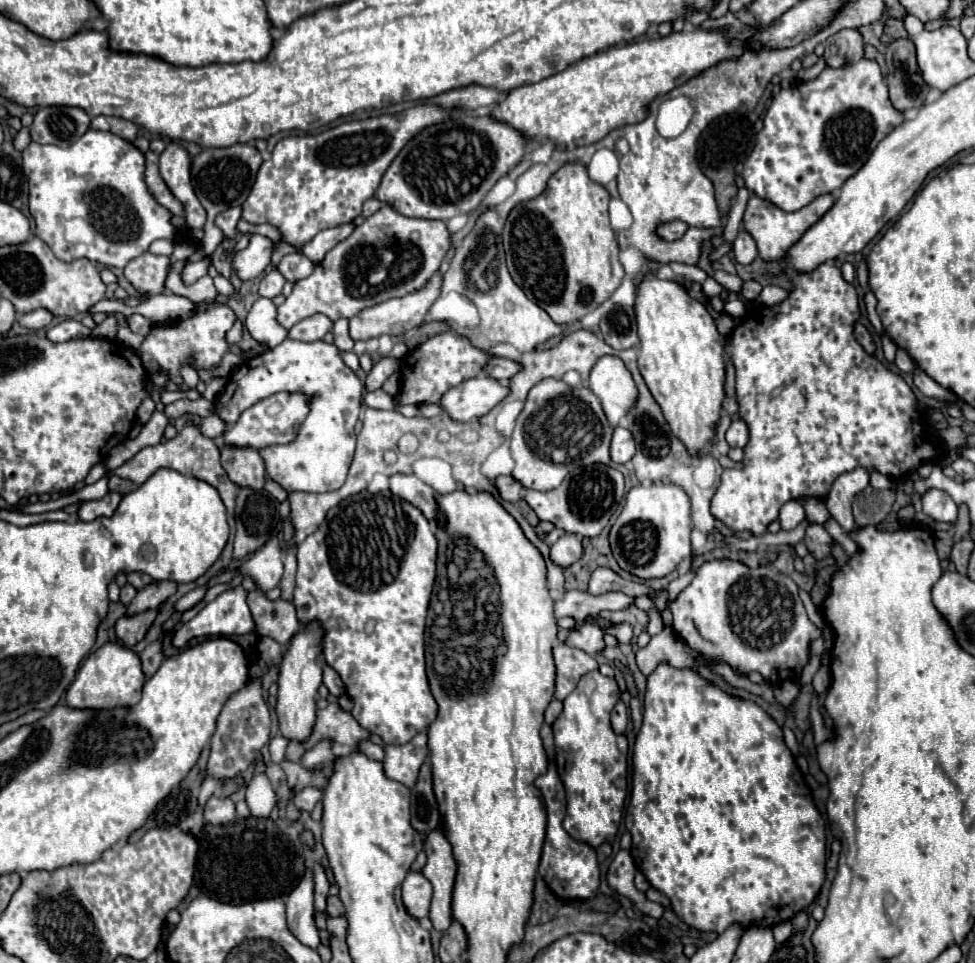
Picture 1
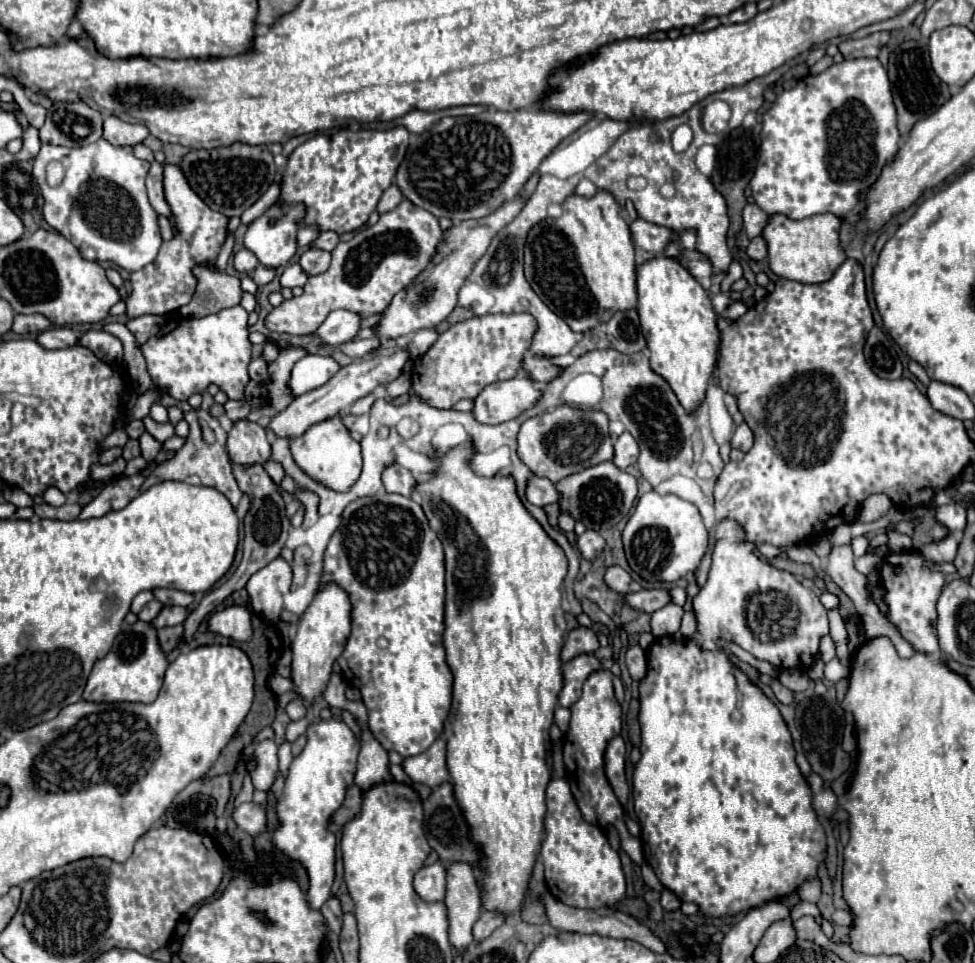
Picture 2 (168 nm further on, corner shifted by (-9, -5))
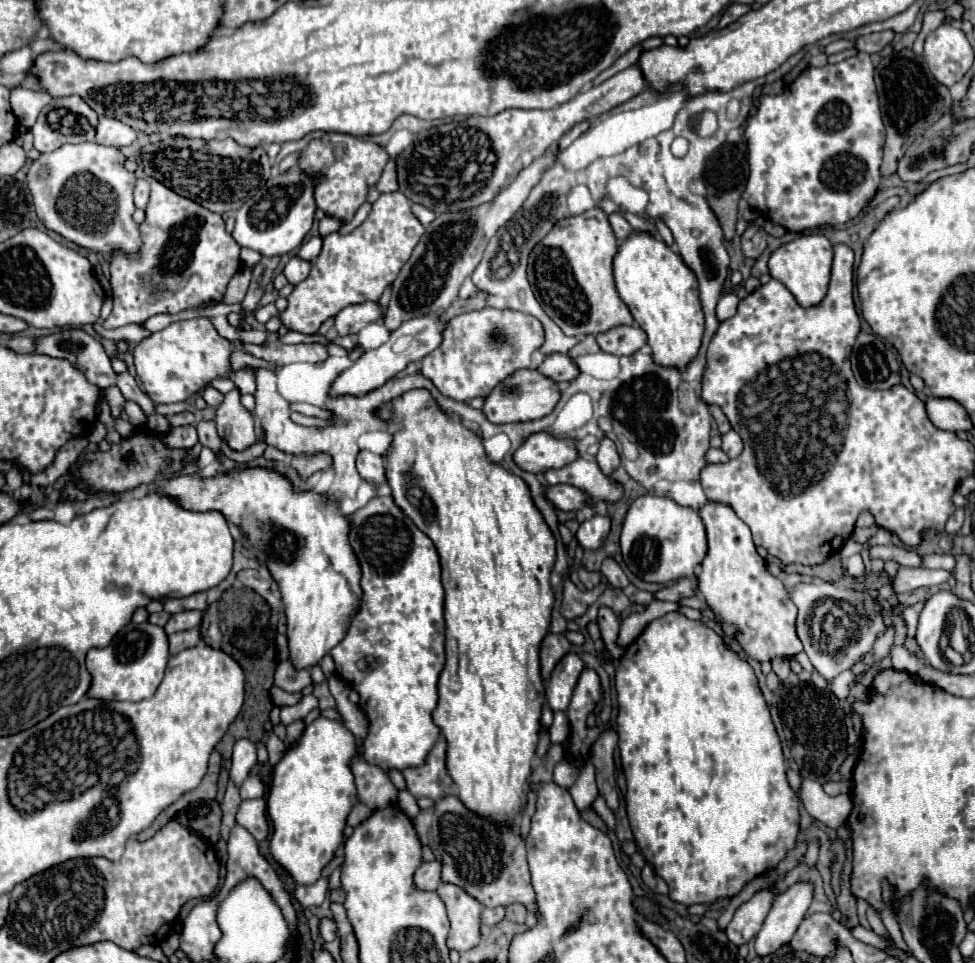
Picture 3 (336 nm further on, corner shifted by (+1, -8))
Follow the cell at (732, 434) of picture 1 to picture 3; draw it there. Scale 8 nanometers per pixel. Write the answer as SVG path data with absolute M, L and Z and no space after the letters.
M730 429L726 435L722 435L722 451L728 457L738 457L742 453L742 439L736 431Z

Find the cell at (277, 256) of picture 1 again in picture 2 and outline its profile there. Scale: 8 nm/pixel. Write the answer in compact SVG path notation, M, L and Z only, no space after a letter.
M322 232L312 244L310 248L318 248L318 250L326 250L326 252L332 252L336 248L336 244L340 242L338 234L336 232Z

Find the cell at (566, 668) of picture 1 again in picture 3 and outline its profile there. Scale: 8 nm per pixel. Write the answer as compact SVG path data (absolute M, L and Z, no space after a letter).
M568 653L564 659L560 659L546 687L546 699L554 711L566 711L582 669L584 663L576 653Z

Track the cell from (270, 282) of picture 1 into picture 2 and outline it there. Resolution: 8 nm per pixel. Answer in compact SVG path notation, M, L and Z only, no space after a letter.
M292 264L286 266L286 270L280 276L280 284L282 288L294 288L294 286L304 286L308 280L308 276L304 274L304 270L300 268L300 264Z

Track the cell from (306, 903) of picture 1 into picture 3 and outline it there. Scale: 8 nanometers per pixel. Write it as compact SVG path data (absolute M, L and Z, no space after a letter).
M318 717L272 769L268 793L268 817L272 825L270 851L300 885L316 883L324 865L344 841L346 817L358 803L354 775L350 771L354 753L356 737L344 723Z

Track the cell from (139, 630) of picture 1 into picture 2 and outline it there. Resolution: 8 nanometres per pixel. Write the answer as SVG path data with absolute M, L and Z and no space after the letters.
M182 624L172 626L172 628L160 628L158 630L158 640L160 640L160 648L168 654L180 640L182 636Z

